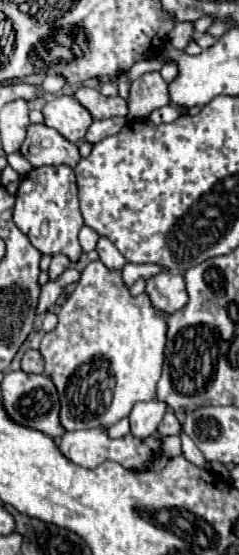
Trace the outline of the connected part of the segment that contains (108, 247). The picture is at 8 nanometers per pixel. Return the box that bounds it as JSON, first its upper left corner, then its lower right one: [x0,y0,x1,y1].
[96,238,126,270]

